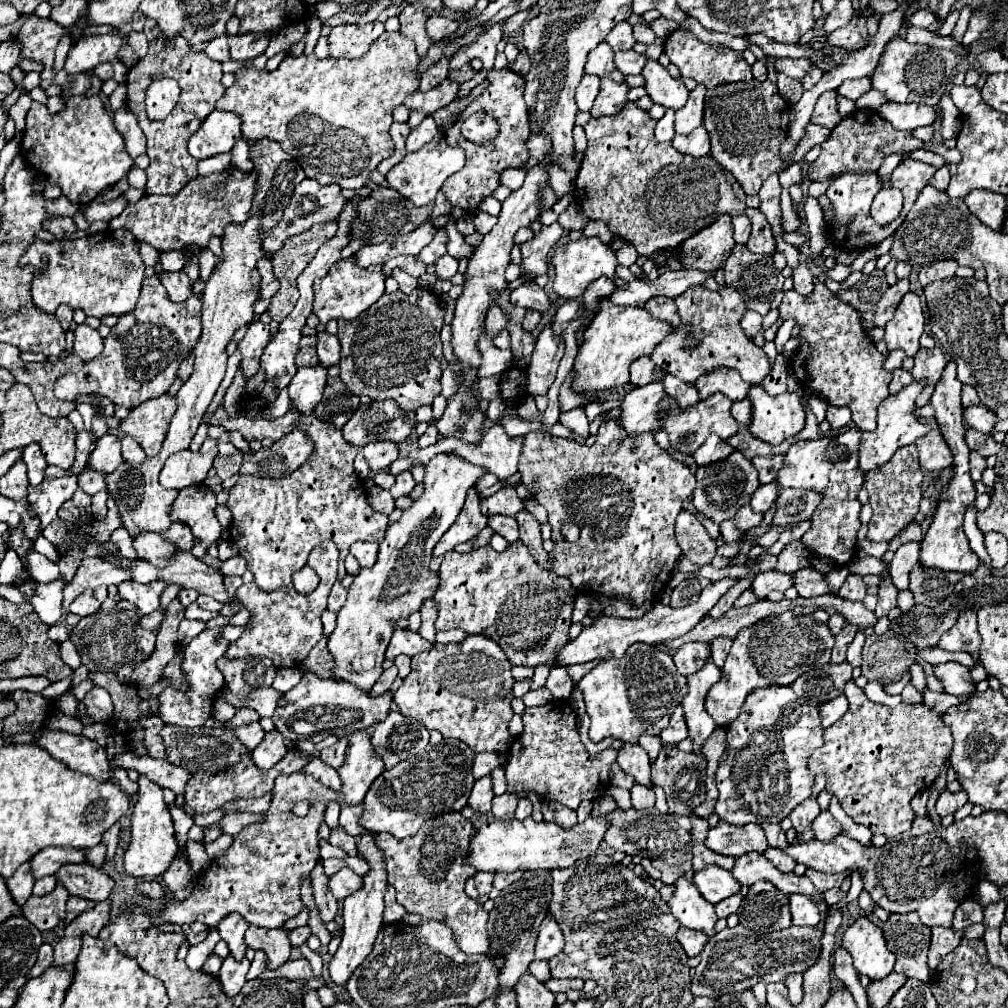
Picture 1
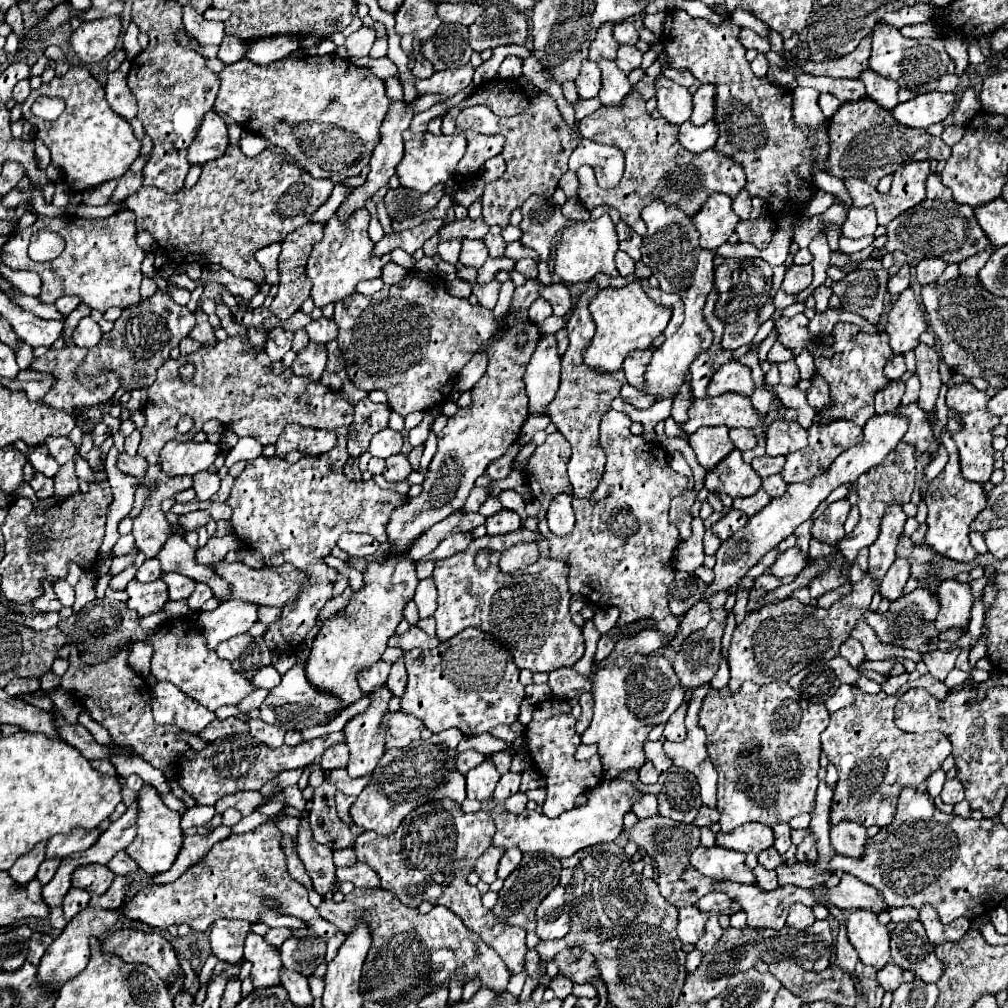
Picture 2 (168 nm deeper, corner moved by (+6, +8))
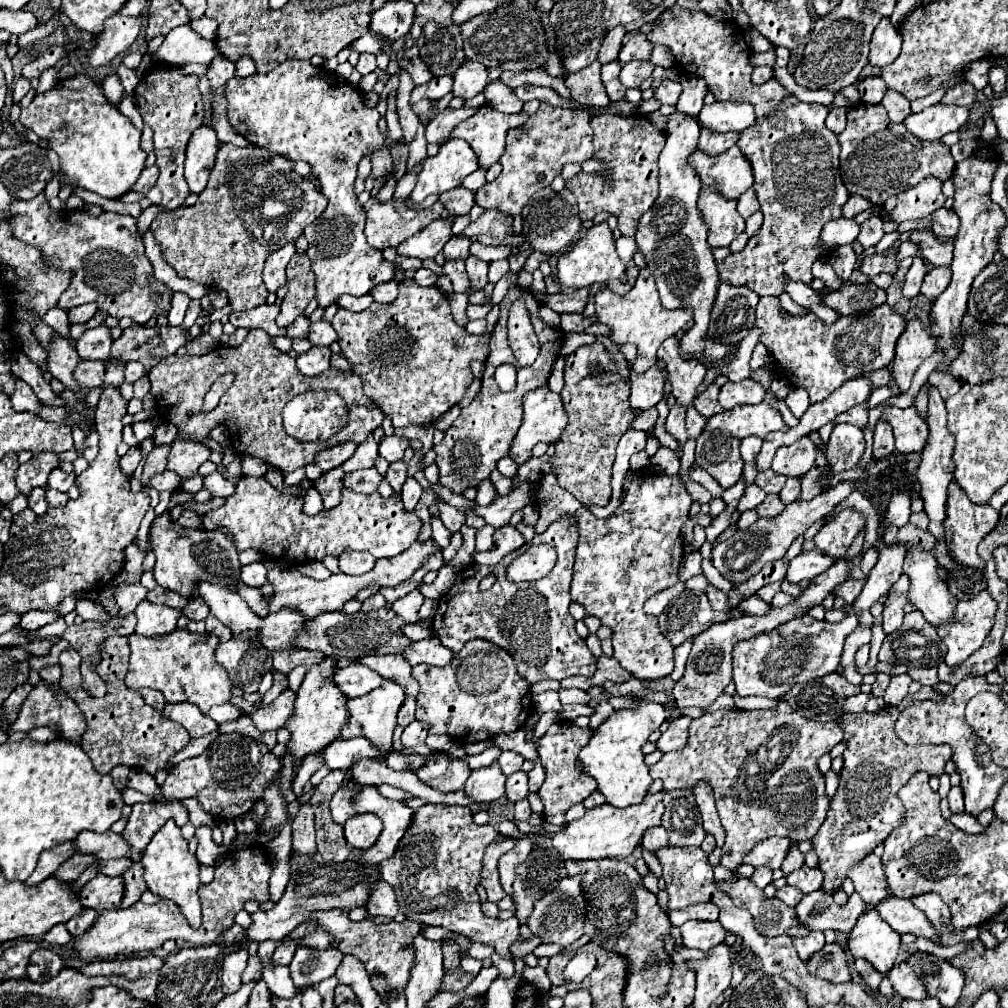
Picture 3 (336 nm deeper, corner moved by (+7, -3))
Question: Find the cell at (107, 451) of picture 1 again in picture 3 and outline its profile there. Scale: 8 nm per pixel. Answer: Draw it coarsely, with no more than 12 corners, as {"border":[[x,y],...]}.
{"border":[[170,470],[154,474],[150,486],[158,492],[172,492],[180,478]]}

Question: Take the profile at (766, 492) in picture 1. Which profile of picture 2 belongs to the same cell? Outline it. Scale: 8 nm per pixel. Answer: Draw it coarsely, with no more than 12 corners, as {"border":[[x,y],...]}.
{"border":[[781,475],[763,481],[763,489],[771,497],[781,497],[787,483]]}

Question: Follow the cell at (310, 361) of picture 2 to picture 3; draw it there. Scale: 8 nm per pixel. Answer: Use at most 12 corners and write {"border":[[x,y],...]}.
{"border":[[312,346],[296,358],[302,376],[330,368],[330,348]]}

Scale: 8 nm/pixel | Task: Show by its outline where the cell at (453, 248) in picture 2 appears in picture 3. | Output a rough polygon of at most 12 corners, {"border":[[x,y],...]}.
{"border":[[452,236],[442,254],[446,260],[466,260],[470,240]]}

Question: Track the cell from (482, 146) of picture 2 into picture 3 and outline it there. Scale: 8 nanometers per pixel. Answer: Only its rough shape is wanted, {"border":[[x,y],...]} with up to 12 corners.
{"border":[[490,106],[460,122],[450,138],[466,140],[488,170],[504,154],[506,132],[528,116]]}

